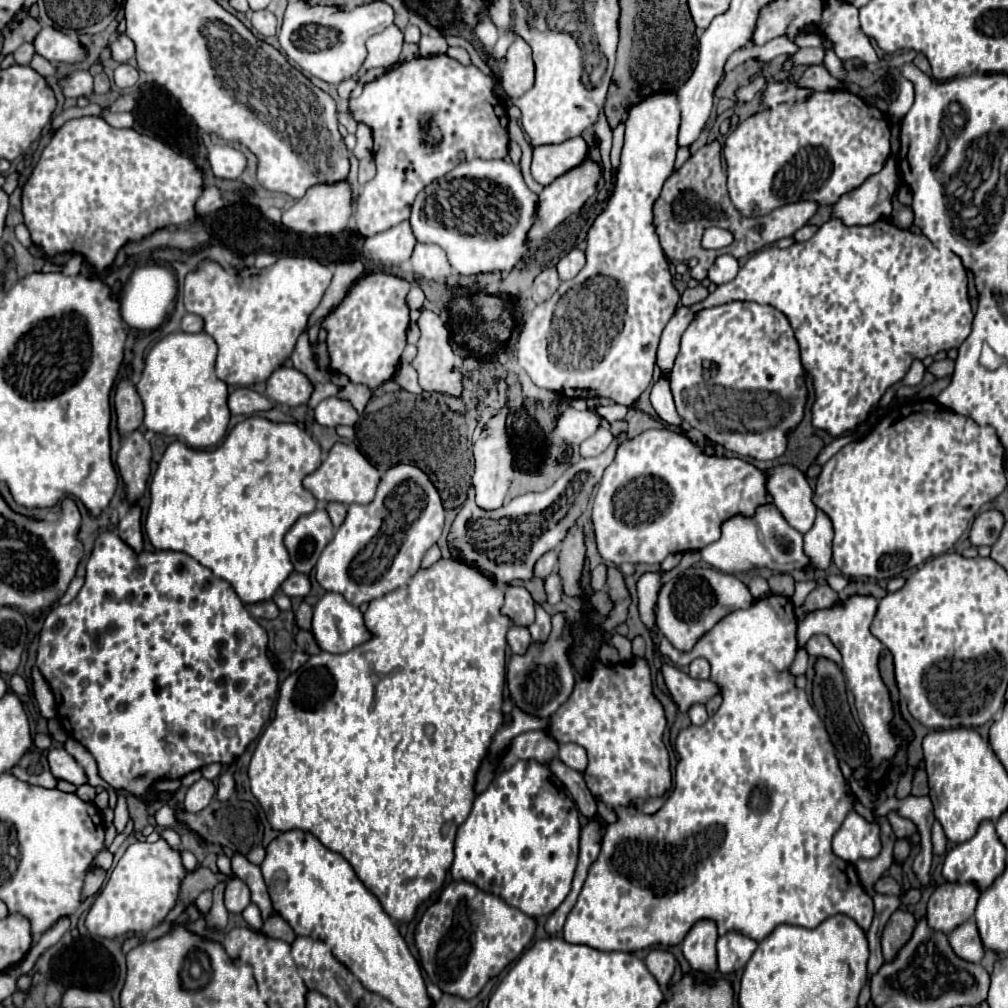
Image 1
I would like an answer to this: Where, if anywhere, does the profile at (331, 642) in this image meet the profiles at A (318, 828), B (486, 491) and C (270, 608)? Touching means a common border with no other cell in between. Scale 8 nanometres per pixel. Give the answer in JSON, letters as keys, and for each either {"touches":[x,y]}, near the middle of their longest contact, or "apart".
{"A":{"touches":[356,645]},"B":"apart","C":"apart"}

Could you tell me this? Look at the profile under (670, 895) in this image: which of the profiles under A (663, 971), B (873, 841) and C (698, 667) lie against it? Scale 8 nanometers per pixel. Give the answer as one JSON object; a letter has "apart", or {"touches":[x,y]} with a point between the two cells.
{"A":{"touches":[659,946]},"B":{"touches":[832,839]},"C":{"touches":[706,660]}}

